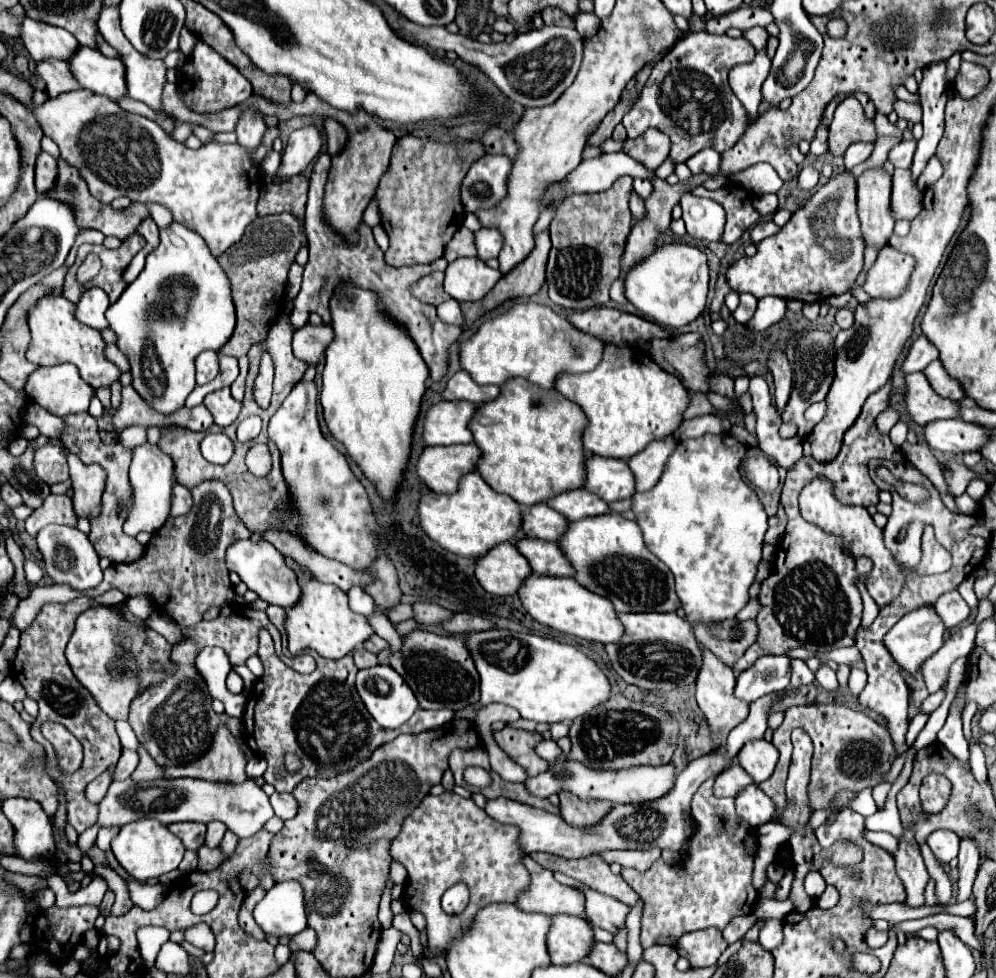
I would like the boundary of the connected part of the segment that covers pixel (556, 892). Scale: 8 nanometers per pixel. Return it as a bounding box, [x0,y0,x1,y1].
[516,856,586,920]

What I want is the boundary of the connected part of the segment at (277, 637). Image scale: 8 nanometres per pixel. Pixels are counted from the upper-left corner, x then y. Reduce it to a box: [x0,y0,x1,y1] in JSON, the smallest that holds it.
[146,604,316,674]

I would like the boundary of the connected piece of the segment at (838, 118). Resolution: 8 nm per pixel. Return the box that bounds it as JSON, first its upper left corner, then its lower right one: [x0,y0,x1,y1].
[830,96,874,156]

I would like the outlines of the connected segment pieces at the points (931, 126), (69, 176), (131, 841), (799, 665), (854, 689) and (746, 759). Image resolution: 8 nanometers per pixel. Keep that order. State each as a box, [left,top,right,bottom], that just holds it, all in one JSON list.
[[912,62,948,180],[48,158,148,240],[112,818,184,882],[792,660,814,684],[848,669,867,697],[738,738,778,784]]

